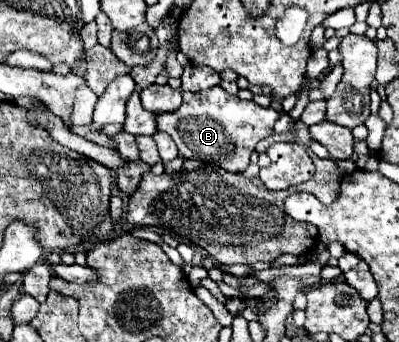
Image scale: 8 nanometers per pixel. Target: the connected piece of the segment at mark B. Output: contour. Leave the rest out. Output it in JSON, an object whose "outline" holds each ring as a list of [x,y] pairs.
{"outline":[[[220,85],[196,91],[182,93],[184,101],[180,109],[172,113],[158,113],[156,123],[158,131],[168,133],[180,149],[180,155],[186,159],[200,159],[208,163],[222,165],[230,173],[240,173],[250,165],[250,155],[258,141],[274,133],[274,123],[278,113],[272,107],[260,107],[254,101],[242,101],[236,95],[226,93]]]}

